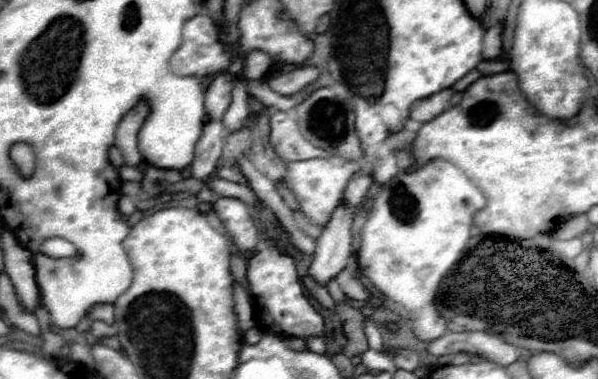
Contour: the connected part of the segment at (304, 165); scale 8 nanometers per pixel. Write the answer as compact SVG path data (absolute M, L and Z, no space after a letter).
M307 159L307 161L293 161L287 163L287 171L281 179L285 187L289 187L299 203L299 211L317 227L325 227L331 219L335 207L345 201L345 187L349 179L361 169L361 163L333 163L331 159Z

